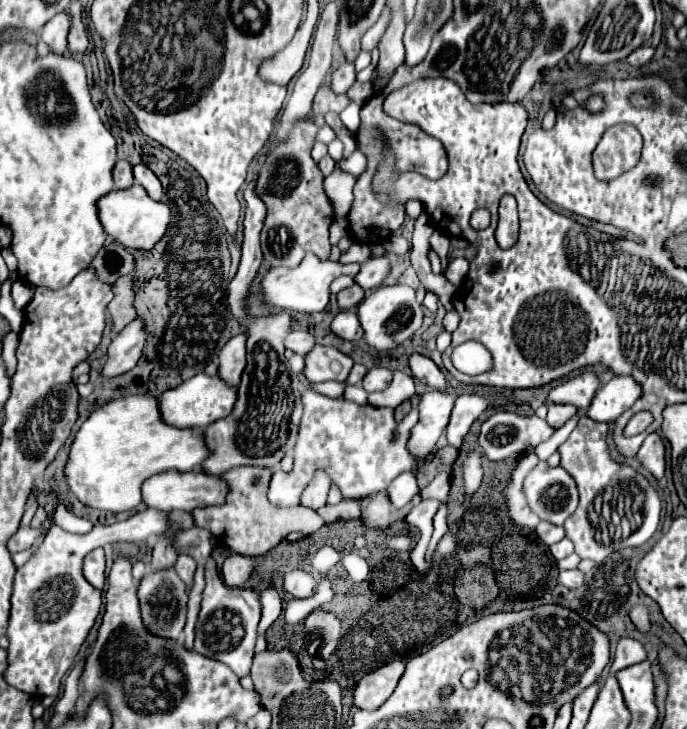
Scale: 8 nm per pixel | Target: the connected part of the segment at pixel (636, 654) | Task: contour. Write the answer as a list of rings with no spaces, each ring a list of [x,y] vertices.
[[[622,637],[618,647],[616,647],[616,653],[614,653],[614,661],[610,665],[610,673],[614,675],[618,669],[624,669],[624,667],[630,667],[630,665],[636,665],[640,661],[646,659],[646,649],[644,645],[638,641],[638,639],[632,639],[632,637]]]

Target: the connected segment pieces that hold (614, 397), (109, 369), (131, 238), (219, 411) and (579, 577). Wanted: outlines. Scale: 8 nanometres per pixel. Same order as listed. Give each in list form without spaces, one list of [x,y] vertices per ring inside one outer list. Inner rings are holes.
[[[616,375],[612,381],[598,389],[592,405],[588,407],[588,417],[594,421],[614,423],[626,409],[634,405],[638,397],[642,397],[642,385],[628,375]]]
[[[134,319],[130,325],[126,325],[110,343],[108,347],[108,359],[104,369],[100,371],[100,379],[112,379],[126,371],[130,371],[136,361],[140,359],[140,351],[144,347],[146,335],[142,331],[142,321]]]
[[[132,185],[130,189],[124,191],[114,189],[106,197],[102,197],[98,201],[98,215],[106,233],[114,237],[120,245],[128,249],[150,251],[156,247],[162,235],[166,235],[172,221],[172,207],[162,201],[150,199],[150,195],[146,195],[146,189],[142,185]]]
[[[198,373],[194,379],[182,383],[182,387],[166,391],[158,397],[162,419],[174,427],[184,427],[184,429],[188,427],[194,431],[204,431],[206,425],[214,423],[214,419],[222,419],[222,417],[230,415],[230,411],[234,409],[234,403],[236,403],[236,391],[238,391],[238,387],[226,383],[218,375],[210,377],[206,373]]]
[[[572,569],[572,571],[562,571],[560,577],[558,577],[558,581],[560,581],[562,585],[574,589],[574,587],[582,587],[582,585],[584,585],[584,577],[586,577],[586,575],[584,575],[580,569]]]

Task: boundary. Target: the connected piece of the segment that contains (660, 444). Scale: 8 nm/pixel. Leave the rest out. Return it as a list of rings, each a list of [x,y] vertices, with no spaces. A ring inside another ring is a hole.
[[[650,433],[646,437],[646,441],[640,447],[640,451],[636,453],[636,457],[656,479],[662,479],[662,475],[666,471],[666,445],[658,433]]]

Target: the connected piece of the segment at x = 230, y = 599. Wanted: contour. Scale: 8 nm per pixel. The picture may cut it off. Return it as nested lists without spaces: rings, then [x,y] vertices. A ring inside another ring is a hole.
[[[210,557],[204,569],[206,587],[202,591],[202,609],[196,623],[196,639],[194,651],[226,663],[238,677],[250,675],[252,661],[254,661],[254,645],[256,645],[256,629],[262,613],[260,593],[244,587],[232,589],[228,587],[217,571],[216,562]]]

